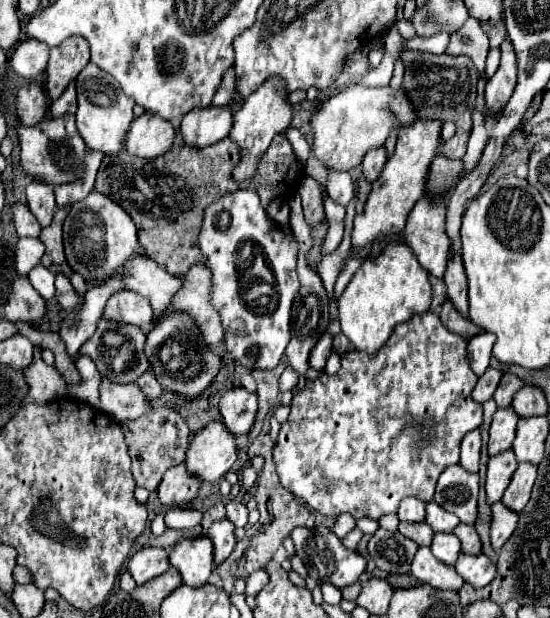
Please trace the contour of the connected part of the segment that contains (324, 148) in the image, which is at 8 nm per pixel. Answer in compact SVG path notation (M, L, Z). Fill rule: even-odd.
M350 85L334 97L314 101L308 131L312 135L312 155L326 165L328 171L350 171L358 167L370 147L382 147L392 125L414 123L414 111L404 89L396 93L390 87L372 89Z

